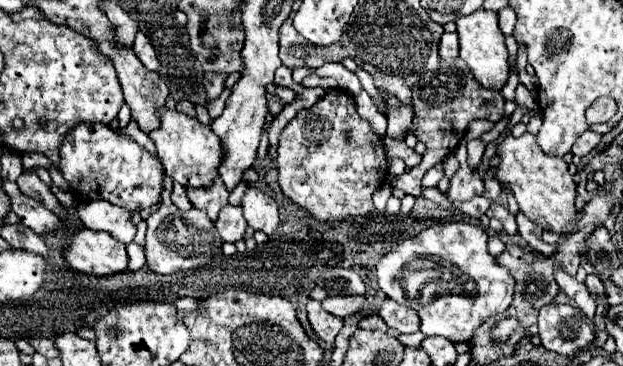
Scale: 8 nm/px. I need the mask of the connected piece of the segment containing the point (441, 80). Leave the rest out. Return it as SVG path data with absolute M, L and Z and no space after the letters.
M453 58L453 60L441 60L437 72L429 72L423 76L421 82L417 82L413 86L413 110L415 110L415 118L411 124L411 132L425 142L427 146L427 154L423 154L423 160L417 168L411 168L409 174L401 174L395 176L391 182L391 188L401 188L411 196L421 196L421 178L423 174L443 162L449 154L455 152L455 148L459 146L459 140L463 138L467 126L477 120L477 118L487 118L491 122L499 122L503 118L503 94L501 92L493 92L493 90L485 90L481 88L473 76L469 74L469 68L465 66L465 62L461 58Z

